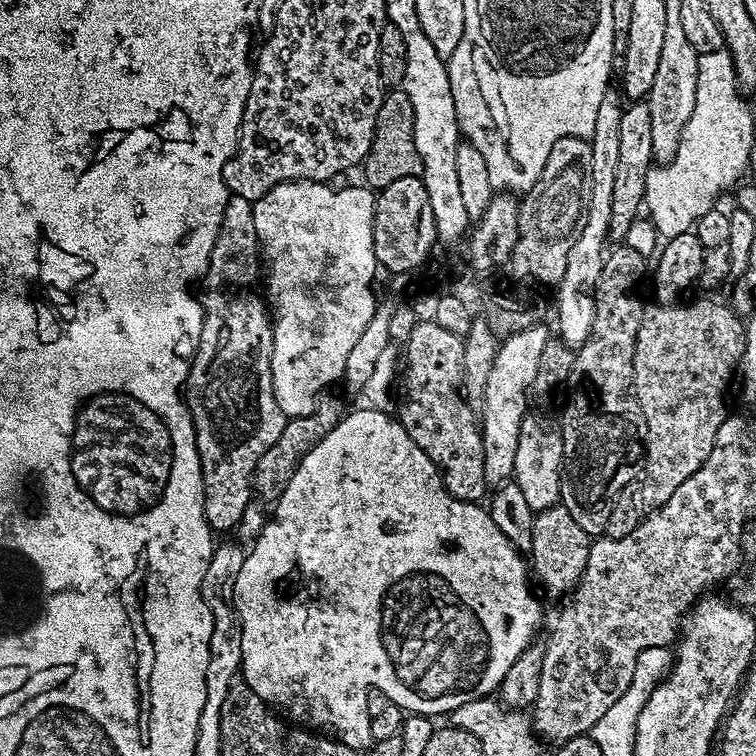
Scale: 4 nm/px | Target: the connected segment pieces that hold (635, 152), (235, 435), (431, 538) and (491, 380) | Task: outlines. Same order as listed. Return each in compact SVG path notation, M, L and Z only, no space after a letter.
M632 102L622 114L622 127L619 131L619 153L617 173L613 187L613 209L609 239L614 242L625 241L634 221L639 219L643 209L646 190L646 175L655 161L653 139L650 127L650 106L647 102Z
M229 195L226 202L226 210L222 214L222 226L218 230L218 238L214 242L214 250L210 254L210 262L208 269L204 271L204 275L198 284L198 299L201 306L204 307L204 325L202 326L202 334L198 342L198 350L192 355L188 366L188 378L182 389L183 395L186 397L188 413L192 416L192 425L194 426L194 434L196 435L196 445L198 446L198 458L200 459L200 469L202 470L202 482L204 483L204 513L206 514L206 522L212 527L213 533L220 532L230 533L239 526L239 519L245 513L248 503L254 499L254 489L252 487L252 475L258 466L258 458L262 458L262 454L266 454L266 450L270 450L270 446L274 446L274 442L278 442L278 437L282 435L284 429L284 421L286 419L284 411L278 406L278 402L274 398L274 390L272 389L272 371L270 370L270 358L272 357L272 325L273 317L270 315L269 305L266 303L265 297L255 292L256 279L262 276L262 249L260 239L258 238L258 230L254 230L254 214L252 213L253 201L246 198L238 198Z
M363 406L357 408L357 412L349 411L344 415L338 422L338 426L334 426L334 430L330 430L330 434L326 434L326 438L319 440L305 454L302 462L294 470L294 478L290 478L286 490L282 493L279 500L275 501L274 508L276 508L276 513L274 511L271 513L270 519L264 529L262 529L260 536L247 549L242 562L242 570L238 574L238 582L234 586L232 599L236 605L236 612L240 615L240 625L242 626L242 662L240 666L243 683L248 684L250 690L254 690L254 694L258 694L258 698L265 700L273 709L279 710L289 721L295 722L297 725L309 730L319 730L321 733L331 734L341 744L364 750L373 743L371 736L372 718L368 716L366 708L368 688L378 687L381 689L386 694L390 704L396 704L405 713L431 716L433 718L439 718L443 712L444 715L450 714L454 709L466 702L474 702L475 700L491 697L499 689L502 678L506 678L506 670L510 670L510 666L514 666L514 661L518 659L518 654L522 654L522 650L526 650L528 645L537 639L536 631L539 630L540 623L544 620L544 612L540 609L539 598L532 593L532 588L528 585L528 576L530 580L529 561L525 557L523 560L520 557L523 556L521 549L511 544L506 538L506 534L502 534L502 530L498 530L498 526L494 526L494 518L489 514L487 507L470 500L459 500L447 492L440 477L440 471L434 466L434 462L430 462L430 458L418 447L414 442L414 438L410 438L410 434L406 434L406 430L400 425L400 421L395 415Z
M544 322L534 324L528 329L501 339L494 364L487 375L484 398L478 404L478 419L482 434L482 454L486 465L486 482L490 486L507 484L513 479L518 434L522 420L530 408L528 387L531 389L535 385L538 362L550 339L546 325Z

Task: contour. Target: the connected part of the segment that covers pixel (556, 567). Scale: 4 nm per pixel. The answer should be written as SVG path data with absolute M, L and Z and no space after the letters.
M557 503L537 512L530 549L530 564L534 569L535 579L537 576L548 592L571 593L586 570L586 558L590 558L591 545L592 540L586 530L582 530L582 526L574 522L570 510L566 510L563 504Z

